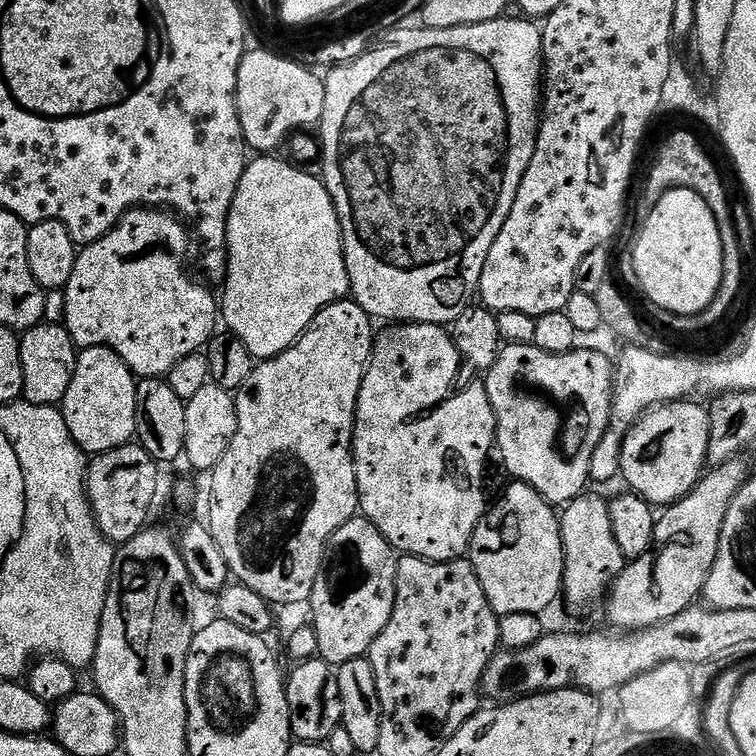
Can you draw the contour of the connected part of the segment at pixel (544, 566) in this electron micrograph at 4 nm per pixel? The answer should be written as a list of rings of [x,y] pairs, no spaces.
[[[509,483],[509,488],[500,496],[496,505],[489,507],[472,535],[472,545],[468,547],[467,559],[472,562],[482,590],[486,590],[486,602],[495,610],[497,616],[506,614],[530,614],[540,616],[564,590],[564,547],[560,533],[560,518],[557,509],[548,503],[538,490],[529,484]]]

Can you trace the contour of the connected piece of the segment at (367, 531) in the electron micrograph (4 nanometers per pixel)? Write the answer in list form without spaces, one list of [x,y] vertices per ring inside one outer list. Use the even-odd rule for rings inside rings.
[[[357,514],[346,521],[337,530],[335,543],[344,540],[356,540],[356,548],[360,548],[360,564],[364,564],[364,588],[344,604],[344,608],[310,608],[310,624],[318,634],[318,656],[327,664],[339,666],[367,657],[372,649],[374,638],[386,630],[386,622],[390,622],[390,614],[394,614],[394,598],[396,597],[396,562],[398,553],[386,542],[386,538],[362,514]]]

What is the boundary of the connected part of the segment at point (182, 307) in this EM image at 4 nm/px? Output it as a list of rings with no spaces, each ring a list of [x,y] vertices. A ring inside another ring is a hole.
[[[137,206],[131,208],[105,236],[98,238],[92,244],[83,245],[79,249],[74,262],[74,274],[70,274],[68,287],[63,289],[64,297],[66,298],[63,325],[72,336],[77,349],[109,348],[114,354],[118,354],[118,358],[122,358],[122,362],[126,362],[126,366],[131,370],[133,376],[137,378],[164,378],[167,377],[168,371],[174,365],[182,362],[182,358],[201,351],[207,345],[218,328],[218,300],[217,297],[215,300],[202,285],[195,284],[188,277],[187,270],[184,269],[184,259],[188,256],[188,236],[190,240],[190,232],[186,227],[185,221],[177,218],[171,211]]]

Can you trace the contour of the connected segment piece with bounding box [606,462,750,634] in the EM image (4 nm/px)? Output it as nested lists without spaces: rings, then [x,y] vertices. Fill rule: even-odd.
[[[740,462],[713,467],[701,476],[696,487],[675,504],[663,509],[652,535],[652,545],[638,559],[622,569],[606,597],[608,620],[613,629],[631,634],[642,628],[664,624],[682,614],[701,599],[706,578],[718,552],[722,522],[734,494],[748,479],[750,472]]]

